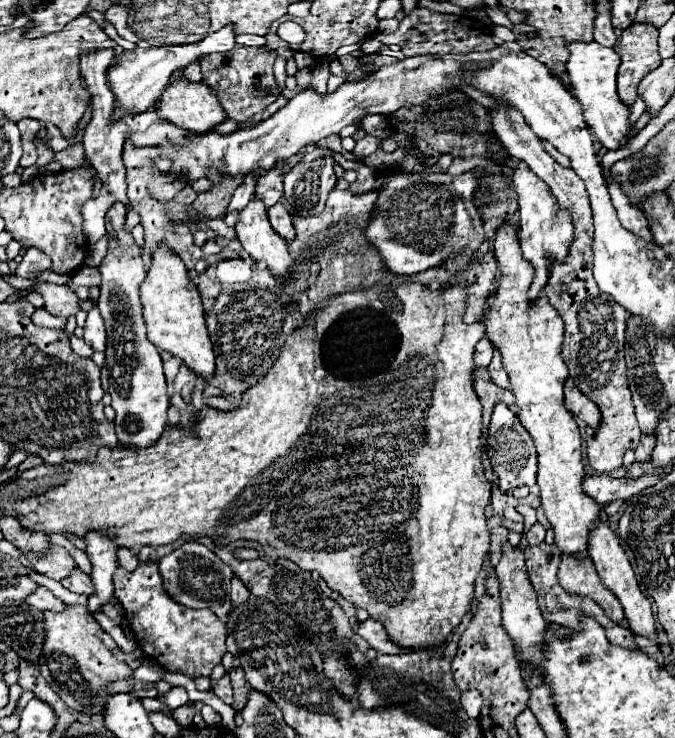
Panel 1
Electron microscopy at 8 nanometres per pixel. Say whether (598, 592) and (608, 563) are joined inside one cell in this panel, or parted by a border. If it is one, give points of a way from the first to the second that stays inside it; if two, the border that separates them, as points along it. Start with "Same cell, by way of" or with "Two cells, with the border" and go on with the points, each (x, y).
Two cells, with the border (588, 556), (594, 562), (602, 583), (618, 597), (619, 602), (622, 604), (623, 612), (625, 613), (625, 623)

